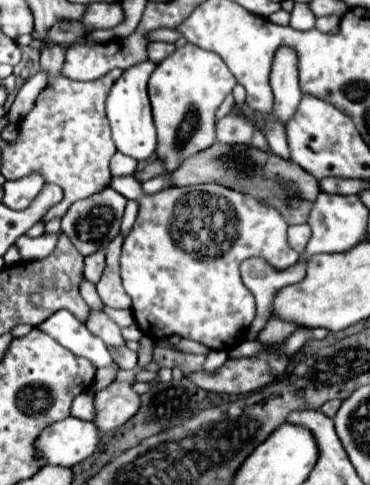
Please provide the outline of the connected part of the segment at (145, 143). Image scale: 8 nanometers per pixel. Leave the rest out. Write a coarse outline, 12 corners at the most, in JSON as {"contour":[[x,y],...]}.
{"contour":[[129,67],[107,99],[115,147],[139,163],[157,145],[147,81]]}

